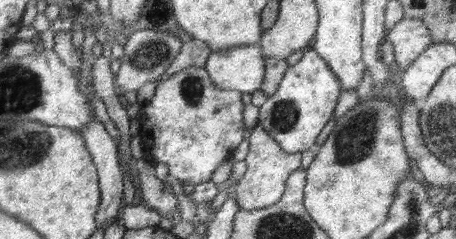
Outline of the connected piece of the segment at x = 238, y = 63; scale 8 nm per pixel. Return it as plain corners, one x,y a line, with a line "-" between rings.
258,43
215,51
205,69
223,90
252,93
264,81
264,57

